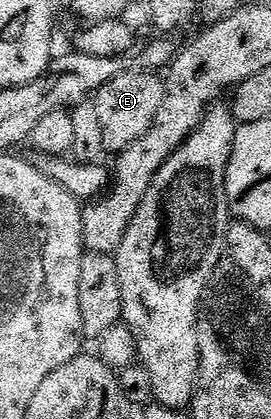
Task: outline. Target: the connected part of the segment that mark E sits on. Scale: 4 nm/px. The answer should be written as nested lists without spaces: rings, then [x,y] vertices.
[[[153,71],[121,73],[95,94],[99,107],[99,123],[103,126],[103,143],[110,154],[121,153],[131,147],[135,139],[143,139],[143,135],[147,135],[147,127],[155,123],[155,115],[163,104],[164,94],[165,82]]]

